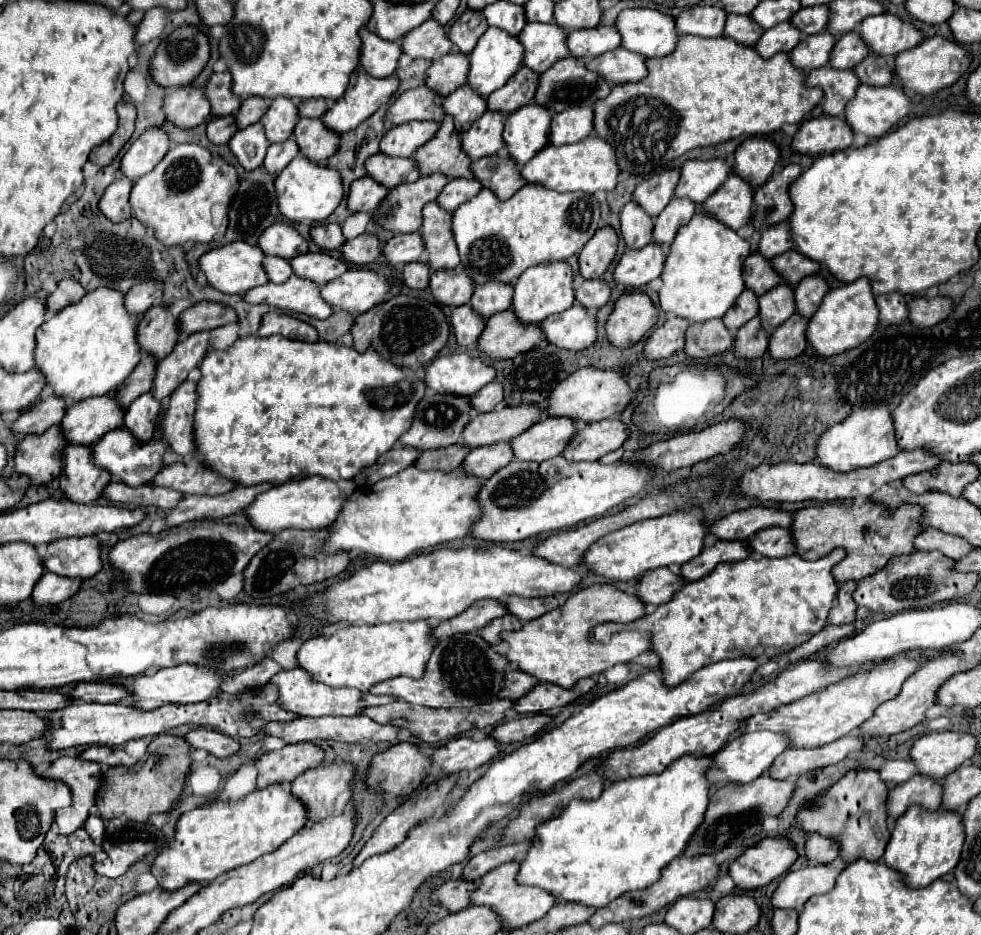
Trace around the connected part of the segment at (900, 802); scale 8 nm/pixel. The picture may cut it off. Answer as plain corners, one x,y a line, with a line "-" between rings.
912,776
908,782
898,784
888,794
888,818
896,820
900,818
910,806
918,804
926,810
938,810
940,808
940,796
942,796
942,784
928,776

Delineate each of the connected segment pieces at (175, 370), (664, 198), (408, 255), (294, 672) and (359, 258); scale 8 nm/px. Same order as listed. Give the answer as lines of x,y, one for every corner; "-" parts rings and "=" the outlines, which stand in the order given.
196,332
190,336
182,336
174,350
156,364
154,374
154,386
150,394
156,400
164,400
170,396
170,392
186,380
188,372
198,366
198,362
204,358
208,350
208,338
210,332
=
664,170
660,174
644,180
642,184
636,186
632,200
654,220
672,200
678,176
680,176
678,170
=
418,232
394,236
382,246
382,256
380,256
380,260
388,266
420,262
422,258
424,258
424,248
422,248
422,238
=
302,668
282,670
272,678
272,682
280,688
278,702
286,710
292,710
300,716
360,716
370,706
390,704
396,700
394,696
374,696
370,692
358,692
354,688
330,688
318,680
312,680
310,674
=
362,234
354,240
348,240
342,248
342,258
354,266
366,266
380,256
380,242
376,236

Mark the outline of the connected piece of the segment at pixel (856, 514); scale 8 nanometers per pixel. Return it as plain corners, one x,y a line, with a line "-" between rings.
864,500
858,506
824,504
798,510
794,514
792,534
796,538
798,554
808,560
818,560
838,546
846,548
848,556
832,568
832,574
838,582
862,580
864,576
884,568
892,556
916,550
914,536
924,530
922,524
918,524
918,516
922,516
922,508
918,508
918,504
902,504
902,508
894,512
890,512
890,508
882,508
882,504
874,504
874,500

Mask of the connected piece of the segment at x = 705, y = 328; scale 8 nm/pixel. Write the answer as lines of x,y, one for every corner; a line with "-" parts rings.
706,320
704,324
690,324
686,330
686,356
700,360
710,358
714,354
722,354
730,350
734,344
734,336
726,330
722,320

